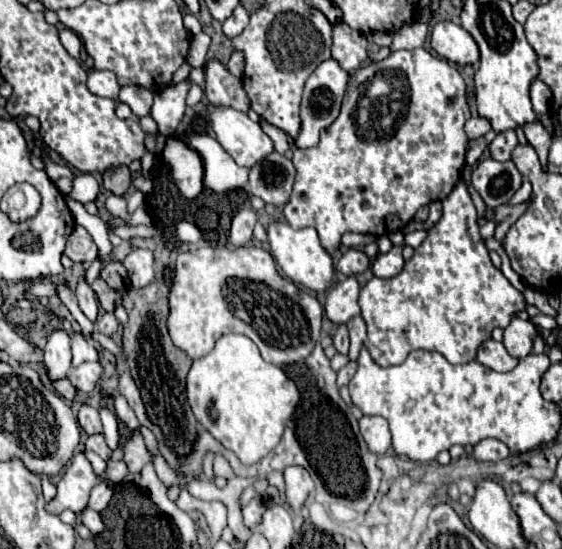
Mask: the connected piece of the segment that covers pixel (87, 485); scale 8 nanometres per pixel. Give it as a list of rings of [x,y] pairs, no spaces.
[[[79,452],[73,458],[73,462],[67,468],[61,482],[57,484],[55,500],[47,502],[47,510],[53,512],[53,514],[61,514],[67,508],[73,510],[73,512],[85,510],[87,502],[89,502],[91,488],[97,482],[103,482],[103,478],[95,476],[95,472],[91,468],[91,462],[87,460],[85,452]]]

